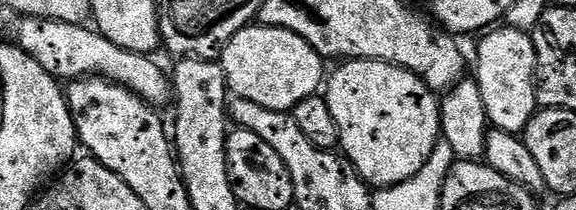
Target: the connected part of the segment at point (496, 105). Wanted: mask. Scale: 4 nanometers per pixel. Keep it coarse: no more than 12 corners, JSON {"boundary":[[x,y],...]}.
{"boundary":[[481,35],[476,81],[495,130],[521,135],[534,111],[534,39]]}

